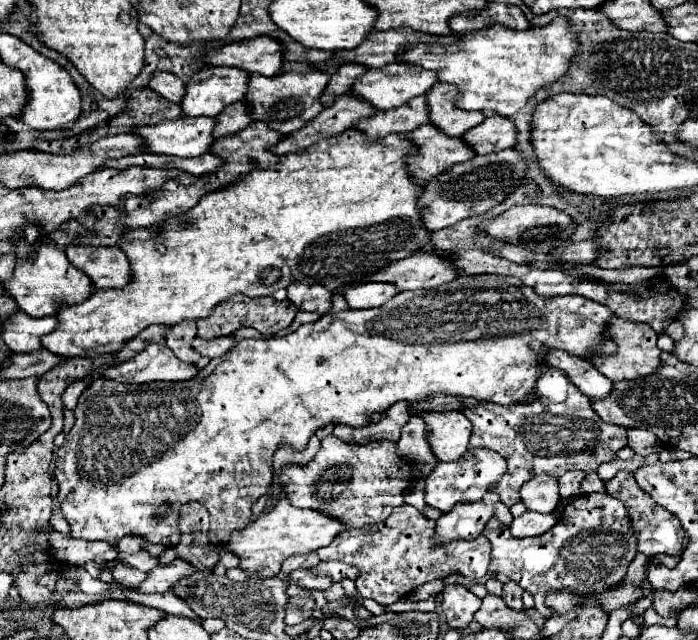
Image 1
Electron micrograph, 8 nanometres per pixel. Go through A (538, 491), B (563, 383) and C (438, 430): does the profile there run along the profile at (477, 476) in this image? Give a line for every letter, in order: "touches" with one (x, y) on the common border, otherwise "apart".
A: apart
B: touches (499, 455)
C: touches (455, 460)

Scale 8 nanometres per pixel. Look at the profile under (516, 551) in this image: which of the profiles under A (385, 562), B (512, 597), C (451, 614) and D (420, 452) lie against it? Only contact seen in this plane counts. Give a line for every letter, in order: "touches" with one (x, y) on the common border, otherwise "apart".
A: touches (487, 568)
B: touches (515, 583)
C: touches (457, 583)
D: apart

